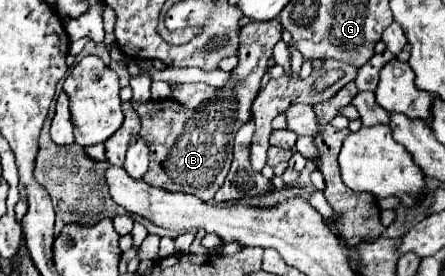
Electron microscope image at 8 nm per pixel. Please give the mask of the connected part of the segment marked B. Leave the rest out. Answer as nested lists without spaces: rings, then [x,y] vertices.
[[[277,18],[271,22],[251,20],[247,26],[243,26],[239,66],[233,70],[233,80],[225,88],[219,88],[217,98],[213,98],[209,104],[191,110],[183,108],[183,104],[171,98],[159,102],[149,100],[143,104],[135,102],[135,110],[141,116],[143,138],[147,138],[151,146],[151,162],[143,180],[155,186],[163,186],[165,190],[195,194],[203,202],[209,202],[215,196],[215,190],[223,184],[231,164],[235,130],[239,130],[239,126],[251,118],[251,104],[267,70],[267,58],[271,56],[273,46],[281,40],[281,34],[283,26]]]

